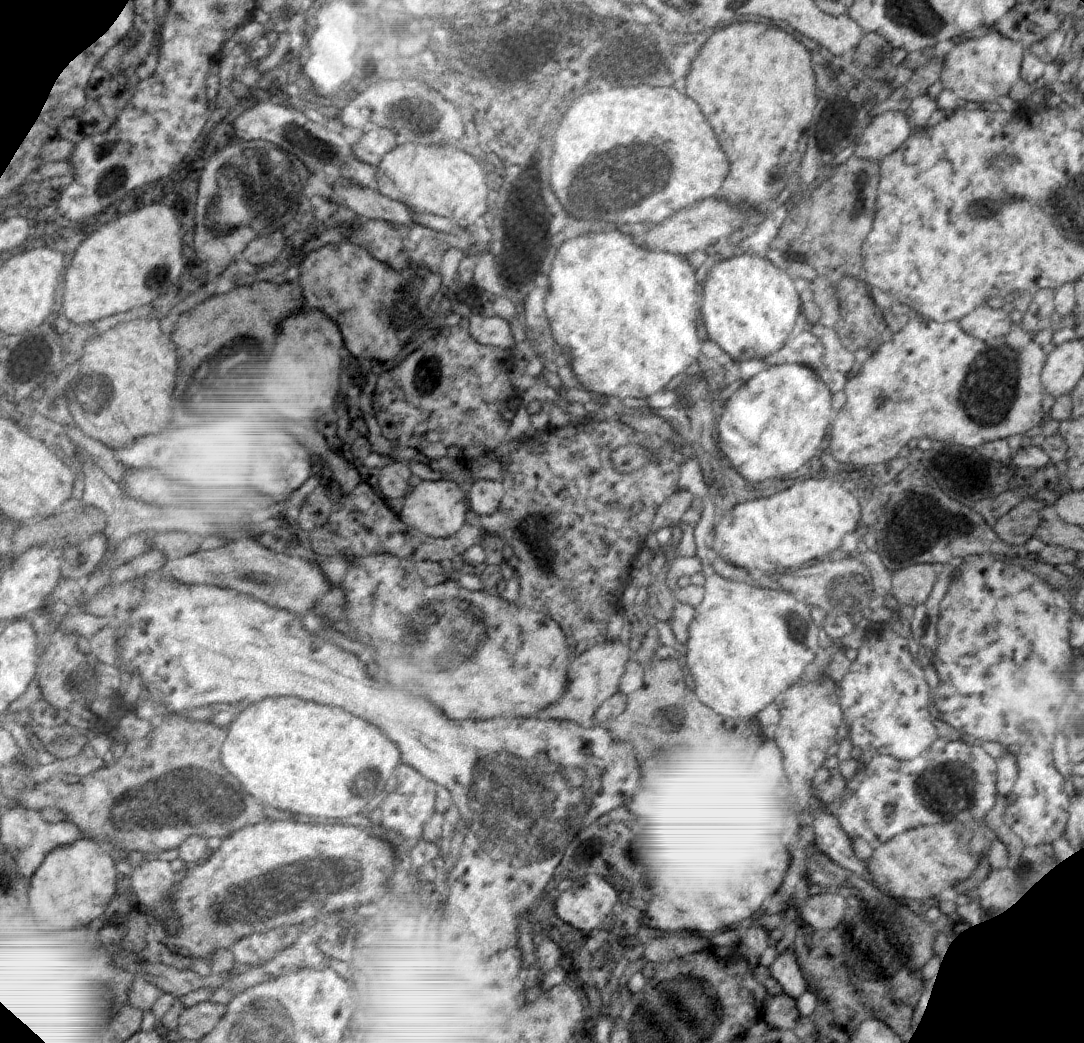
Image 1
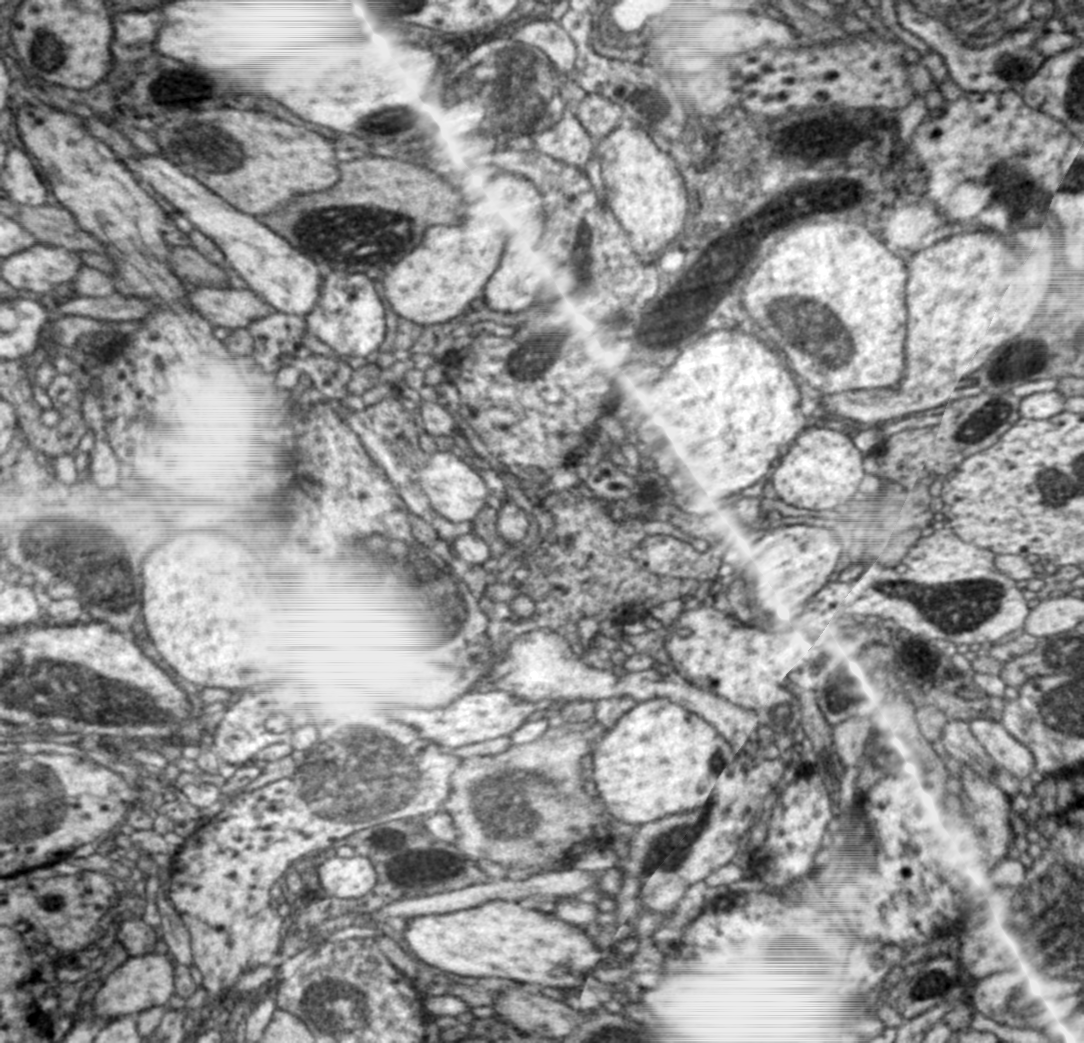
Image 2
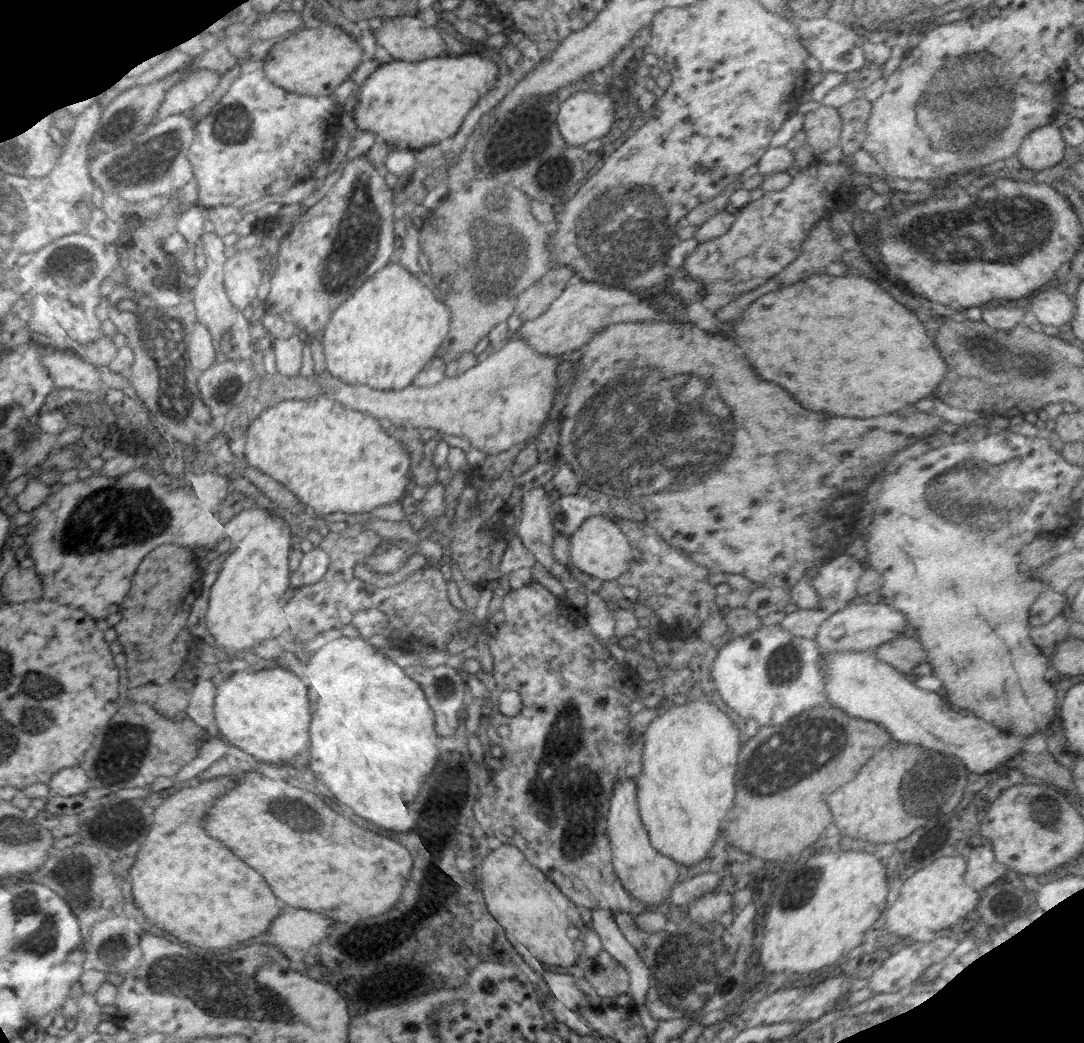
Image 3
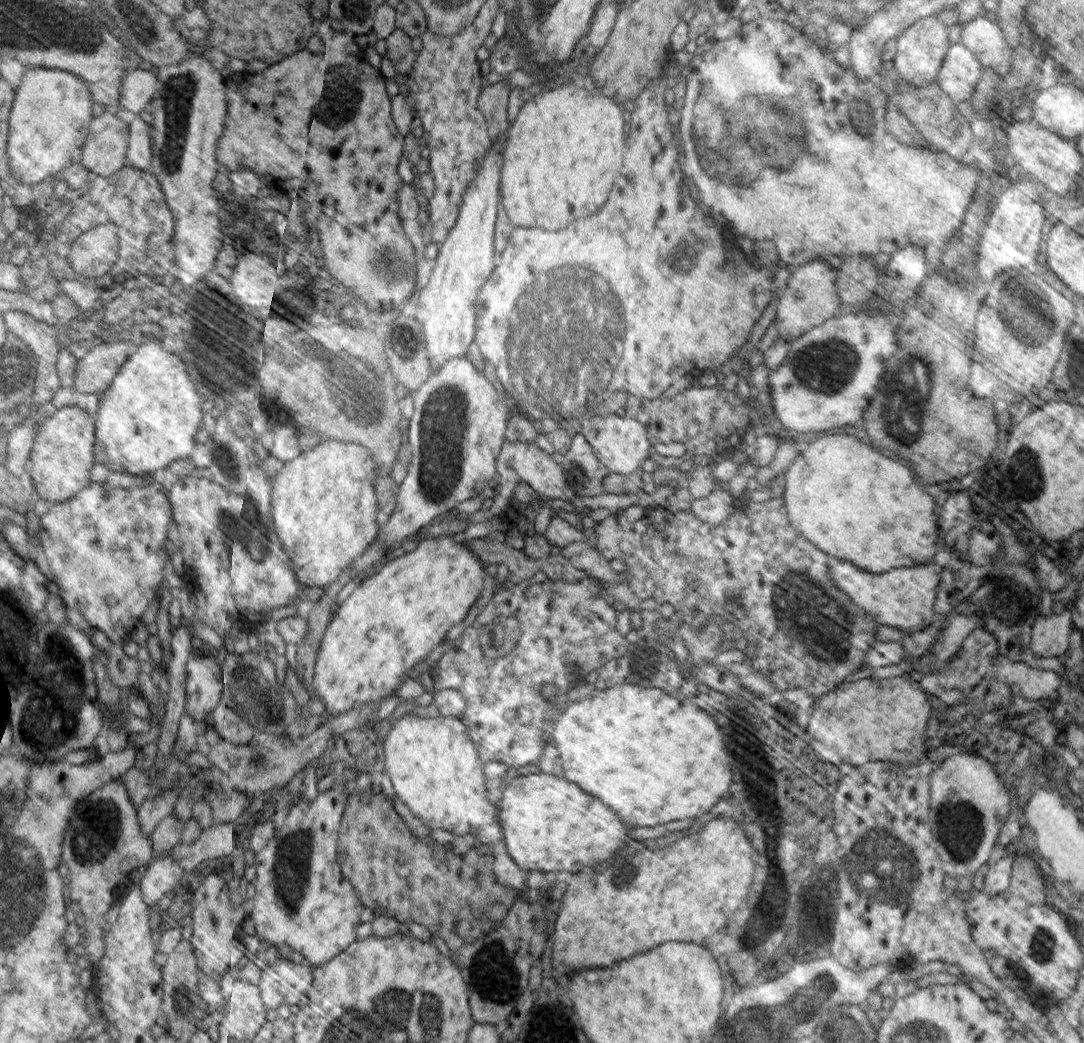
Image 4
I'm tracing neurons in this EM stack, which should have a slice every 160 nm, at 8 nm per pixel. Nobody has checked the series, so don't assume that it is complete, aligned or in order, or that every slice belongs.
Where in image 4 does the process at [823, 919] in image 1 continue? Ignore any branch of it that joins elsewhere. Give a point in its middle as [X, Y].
[94, 372]

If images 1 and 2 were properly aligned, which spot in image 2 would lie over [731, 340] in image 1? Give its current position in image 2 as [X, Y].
[788, 499]

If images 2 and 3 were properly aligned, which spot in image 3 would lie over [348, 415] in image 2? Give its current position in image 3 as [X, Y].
[724, 569]

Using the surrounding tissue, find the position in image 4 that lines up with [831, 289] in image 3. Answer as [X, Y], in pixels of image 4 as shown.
[522, 137]

